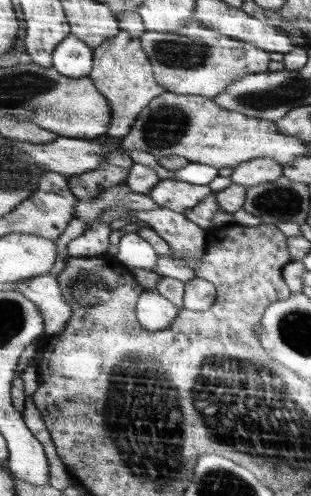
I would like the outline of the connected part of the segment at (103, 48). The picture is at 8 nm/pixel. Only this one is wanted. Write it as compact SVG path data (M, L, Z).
M121 30L116 37L109 38L104 44L95 48L93 61L93 70L89 77L112 106L112 121L109 122L108 133L104 135L104 139L119 141L130 133L140 111L153 98L160 97L167 90L156 81L153 65L141 45L141 39L126 31Z

